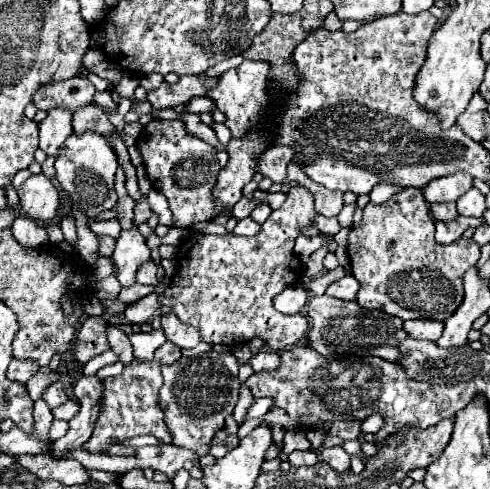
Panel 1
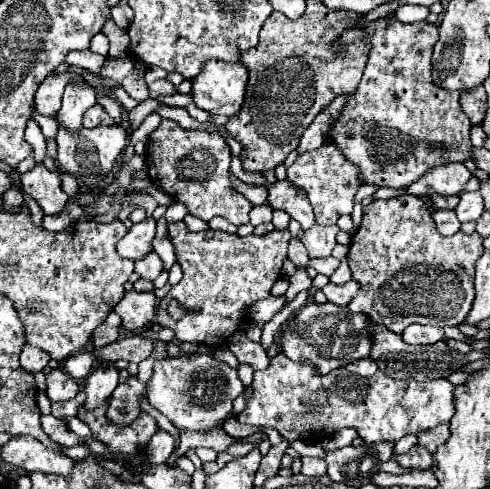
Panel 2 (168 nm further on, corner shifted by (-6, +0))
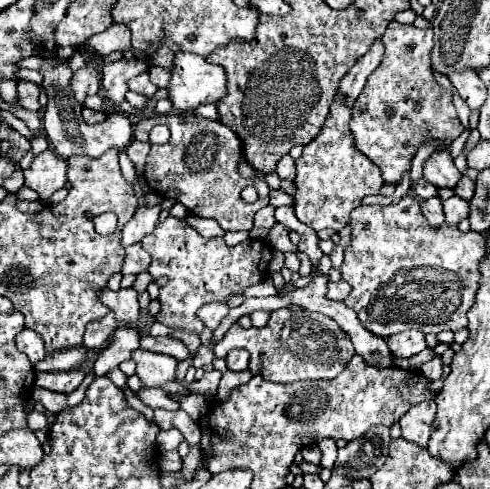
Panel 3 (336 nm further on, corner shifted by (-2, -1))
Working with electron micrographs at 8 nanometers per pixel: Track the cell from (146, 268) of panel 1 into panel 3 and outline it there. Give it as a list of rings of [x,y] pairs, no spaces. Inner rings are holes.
[[[130,245],[130,249],[126,249],[126,257],[124,257],[124,265],[122,265],[122,273],[124,275],[138,275],[142,271],[148,271],[150,267],[150,255],[142,249],[142,245]]]

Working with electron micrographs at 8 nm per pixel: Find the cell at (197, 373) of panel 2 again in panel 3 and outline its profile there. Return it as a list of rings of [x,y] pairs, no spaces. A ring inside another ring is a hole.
[[[136,349],[132,353],[132,359],[136,361],[136,375],[140,377],[140,381],[150,387],[150,389],[160,389],[166,383],[178,383],[186,393],[176,393],[172,395],[174,399],[180,397],[188,397],[194,393],[190,383],[180,383],[176,379],[176,367],[178,367],[178,359],[174,357],[166,357],[160,353],[146,353],[142,349]]]

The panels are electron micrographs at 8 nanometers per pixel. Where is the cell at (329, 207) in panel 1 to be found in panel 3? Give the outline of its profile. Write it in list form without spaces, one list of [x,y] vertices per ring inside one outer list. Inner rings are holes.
[[[338,93],[320,135],[308,145],[304,145],[302,155],[296,159],[294,211],[302,223],[316,231],[326,227],[340,231],[350,221],[350,211],[360,205],[362,197],[378,195],[378,189],[384,185],[380,169],[374,167],[366,155],[354,149],[348,121],[350,107],[344,105],[344,97]]]

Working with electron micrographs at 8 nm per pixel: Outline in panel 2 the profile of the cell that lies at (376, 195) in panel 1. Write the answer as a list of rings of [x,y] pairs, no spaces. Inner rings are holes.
[[[442,164],[442,166],[434,168],[434,170],[430,170],[426,176],[422,176],[422,180],[410,184],[408,194],[424,196],[424,198],[434,194],[434,192],[438,192],[438,194],[458,194],[458,192],[464,190],[464,184],[470,180],[470,176],[472,176],[472,172],[464,164]]]

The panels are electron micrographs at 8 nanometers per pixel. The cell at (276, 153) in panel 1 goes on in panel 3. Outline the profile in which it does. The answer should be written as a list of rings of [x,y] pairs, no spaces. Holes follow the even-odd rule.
[[[378,37],[378,41],[374,41],[374,45],[368,49],[366,57],[358,59],[356,65],[340,81],[338,91],[346,97],[346,105],[348,107],[352,107],[356,103],[356,99],[360,97],[360,93],[362,93],[368,77],[380,65],[380,61],[382,61],[382,43],[380,43],[380,37]]]

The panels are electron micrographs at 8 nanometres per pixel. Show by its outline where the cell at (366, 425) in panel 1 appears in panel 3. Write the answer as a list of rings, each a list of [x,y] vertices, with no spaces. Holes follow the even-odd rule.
[[[322,439],[322,441],[318,443],[318,447],[320,447],[320,451],[322,451],[322,461],[320,461],[320,465],[326,467],[326,469],[332,469],[332,465],[334,465],[334,461],[336,461],[336,451],[338,451],[336,441],[334,441],[334,439]]]

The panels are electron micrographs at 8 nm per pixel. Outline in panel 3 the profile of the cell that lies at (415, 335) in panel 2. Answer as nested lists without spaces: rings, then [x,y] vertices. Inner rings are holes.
[[[402,331],[398,335],[392,335],[392,337],[388,337],[388,345],[390,345],[390,351],[402,359],[412,357],[428,347],[426,335],[420,331]]]

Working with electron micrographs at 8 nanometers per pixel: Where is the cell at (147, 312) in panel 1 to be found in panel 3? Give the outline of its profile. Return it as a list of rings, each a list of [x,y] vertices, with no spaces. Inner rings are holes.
[[[132,287],[120,289],[120,291],[104,289],[100,293],[100,299],[104,301],[104,305],[108,305],[114,311],[120,325],[138,327],[140,317],[142,317],[142,309],[138,305],[138,293]]]

